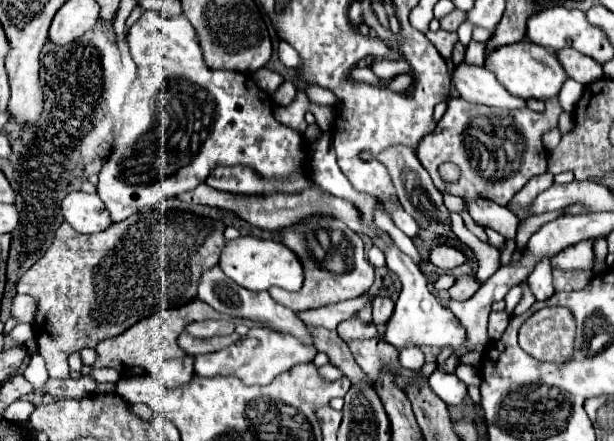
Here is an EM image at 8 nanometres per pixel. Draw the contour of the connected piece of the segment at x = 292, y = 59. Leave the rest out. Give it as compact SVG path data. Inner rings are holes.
M280 43L280 61L286 65L286 67L300 67L302 63L302 57L298 57L298 53L288 45L288 43Z

